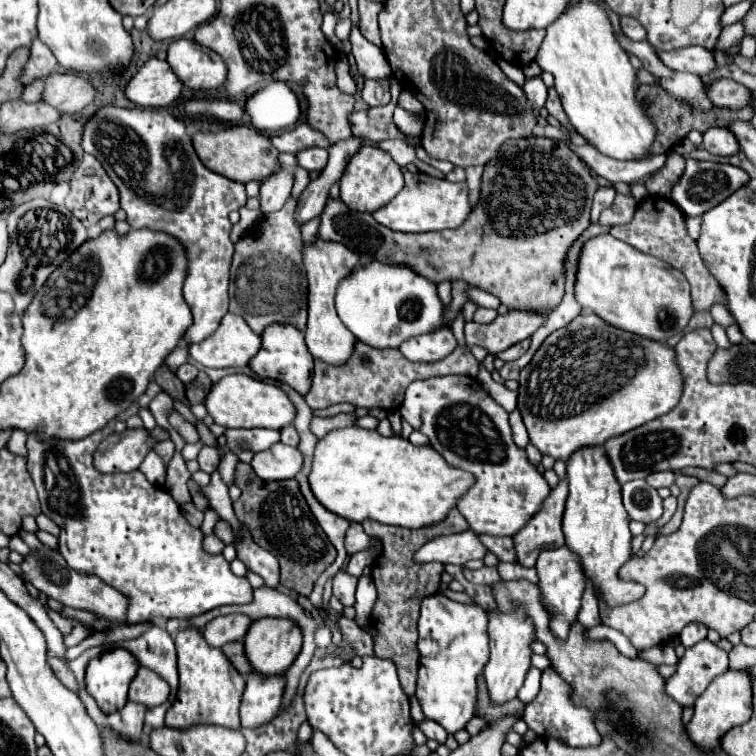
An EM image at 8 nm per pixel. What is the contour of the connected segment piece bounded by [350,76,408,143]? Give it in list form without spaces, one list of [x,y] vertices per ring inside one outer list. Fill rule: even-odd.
[[[393,76],[390,80],[391,101],[384,107],[370,107],[366,111],[356,111],[350,115],[352,133],[366,141],[382,141],[382,139],[402,139],[408,143],[408,137],[396,129],[393,121],[393,111],[398,105],[402,91],[401,83]]]

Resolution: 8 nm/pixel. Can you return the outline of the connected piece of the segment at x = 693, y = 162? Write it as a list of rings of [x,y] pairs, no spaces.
[[[688,157],[686,159],[686,169],[684,169],[682,177],[676,181],[676,185],[672,187],[670,197],[684,211],[684,215],[696,217],[696,215],[704,215],[706,211],[710,211],[712,207],[716,207],[718,203],[728,199],[736,189],[740,189],[744,183],[748,183],[748,179],[750,179],[748,173],[742,171],[740,167],[726,165],[726,163],[698,161],[698,159]]]

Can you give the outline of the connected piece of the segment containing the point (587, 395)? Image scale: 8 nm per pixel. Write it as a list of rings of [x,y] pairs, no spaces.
[[[582,313],[566,327],[548,335],[528,367],[520,371],[518,381],[518,409],[532,445],[550,457],[564,461],[568,461],[570,453],[578,447],[604,445],[606,439],[622,435],[632,427],[640,427],[650,419],[668,413],[676,407],[684,393],[674,347],[612,327],[594,313]]]

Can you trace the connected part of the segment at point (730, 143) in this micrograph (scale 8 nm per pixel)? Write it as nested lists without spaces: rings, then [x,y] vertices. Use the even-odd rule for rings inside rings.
[[[714,127],[714,129],[708,129],[704,133],[704,149],[710,151],[712,155],[730,157],[730,155],[736,155],[740,151],[740,145],[734,139],[734,135],[732,135],[730,129]]]

